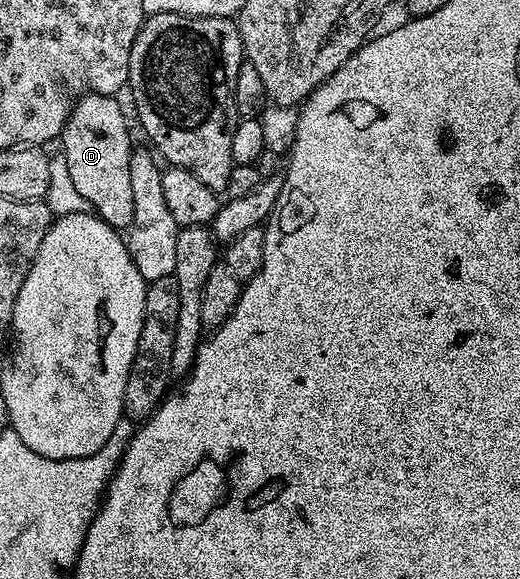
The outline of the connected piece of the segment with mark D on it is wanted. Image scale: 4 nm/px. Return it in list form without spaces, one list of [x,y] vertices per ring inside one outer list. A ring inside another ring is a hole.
[[[86,92],[83,98],[73,103],[70,117],[66,120],[66,127],[62,129],[60,143],[62,142],[61,157],[68,164],[68,176],[72,176],[72,184],[76,184],[76,192],[80,192],[83,203],[98,217],[103,218],[115,230],[125,231],[132,224],[132,183],[128,177],[128,160],[132,143],[130,143],[130,130],[126,127],[126,114],[117,101],[117,97],[109,94],[96,94]]]

